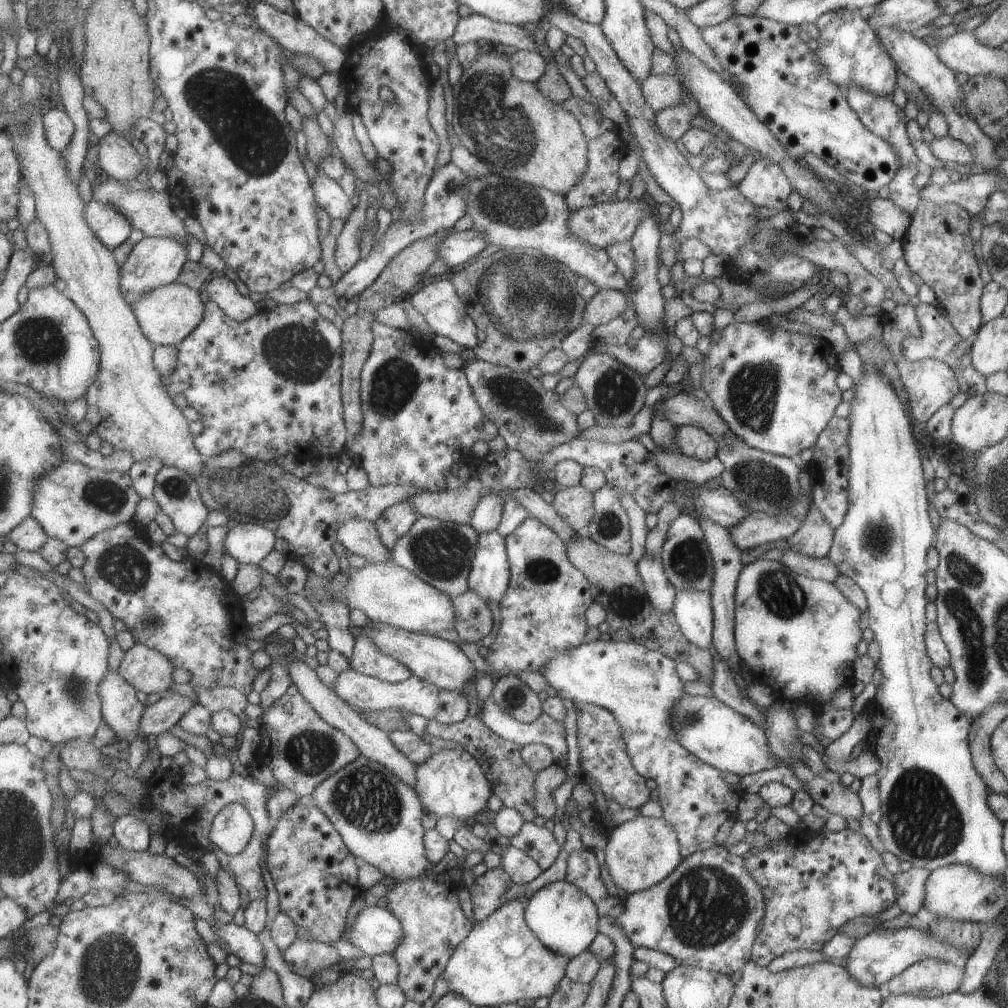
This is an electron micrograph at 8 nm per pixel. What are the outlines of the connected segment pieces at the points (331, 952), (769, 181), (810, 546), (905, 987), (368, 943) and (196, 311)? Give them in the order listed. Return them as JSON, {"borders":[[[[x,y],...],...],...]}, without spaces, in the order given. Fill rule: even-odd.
{"borders":[[[[301,938],[287,949],[284,959],[292,966],[292,969],[305,980],[313,980],[315,972],[325,970],[341,964],[341,954],[337,948],[319,941],[306,941]]],[[[760,154],[752,162],[735,188],[755,206],[765,206],[769,210],[787,210],[785,199],[792,188],[785,173],[777,163]]],[[[809,506],[798,529],[786,538],[786,542],[795,552],[821,558],[827,554],[833,535],[834,529],[831,528],[821,511]]],[[[926,958],[901,971],[887,981],[892,995],[941,996],[958,990],[963,980],[964,966],[939,959]]],[[[364,907],[356,921],[344,932],[345,937],[366,955],[393,954],[404,937],[401,921],[387,907]]],[[[174,282],[145,293],[135,305],[135,312],[147,338],[155,345],[177,346],[186,340],[206,316],[206,304],[200,291],[185,284]]]]}

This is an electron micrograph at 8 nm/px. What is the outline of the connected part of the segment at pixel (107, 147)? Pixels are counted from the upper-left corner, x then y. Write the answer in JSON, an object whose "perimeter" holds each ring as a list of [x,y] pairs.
{"perimeter":[[[111,131],[99,140],[99,164],[102,170],[118,181],[135,179],[143,170],[145,171],[144,160],[138,153],[138,148],[131,144],[131,138],[120,135],[117,131]]]}

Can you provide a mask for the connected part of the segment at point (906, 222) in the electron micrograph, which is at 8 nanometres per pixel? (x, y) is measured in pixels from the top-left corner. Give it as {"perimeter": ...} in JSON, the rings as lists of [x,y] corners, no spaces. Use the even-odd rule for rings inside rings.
{"perimeter":[[[889,197],[873,199],[868,209],[874,228],[885,232],[895,241],[901,241],[904,234],[911,230],[910,214],[900,209]]]}

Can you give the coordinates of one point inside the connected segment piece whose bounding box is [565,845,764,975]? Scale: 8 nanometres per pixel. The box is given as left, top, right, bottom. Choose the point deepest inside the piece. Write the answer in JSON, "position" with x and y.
{"position":[703,914]}

